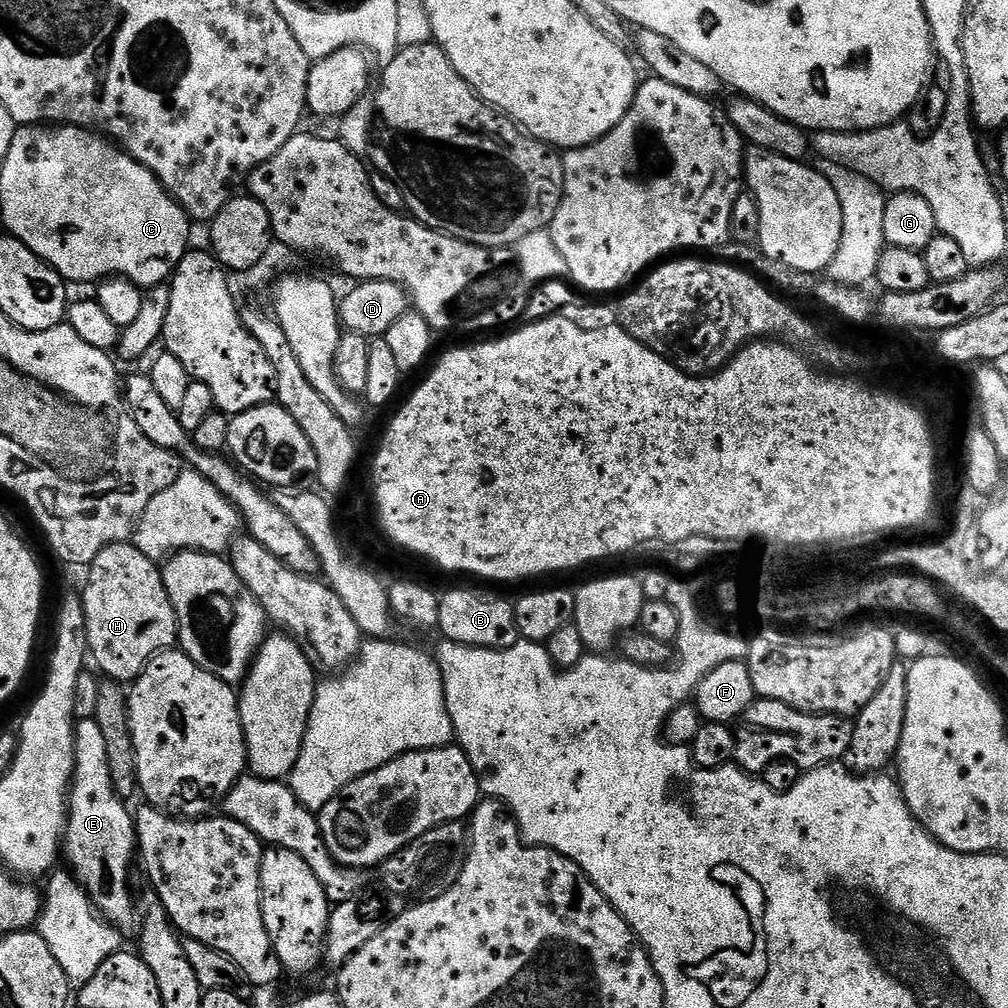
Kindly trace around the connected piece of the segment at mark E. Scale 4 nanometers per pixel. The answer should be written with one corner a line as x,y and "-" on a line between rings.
93,718
91,720
80,720
74,728
76,734
76,765
72,771
72,787
68,793
68,822
66,825
66,831
64,833
64,839
62,841
62,856
63,859
68,859
67,867
70,869
76,881
80,883
81,888
88,895
88,899
92,901
92,905
96,908
96,911
117,930
125,930
124,928
135,929
138,924
138,904
134,899
134,892
132,896
132,888
128,885
128,875
132,872
132,860
134,864
134,857
138,852
138,845
136,843
136,822
133,813
128,812
128,808
125,801
114,790
114,786
110,782
110,762
106,762
106,738
102,735
102,729
98,727
98,722

